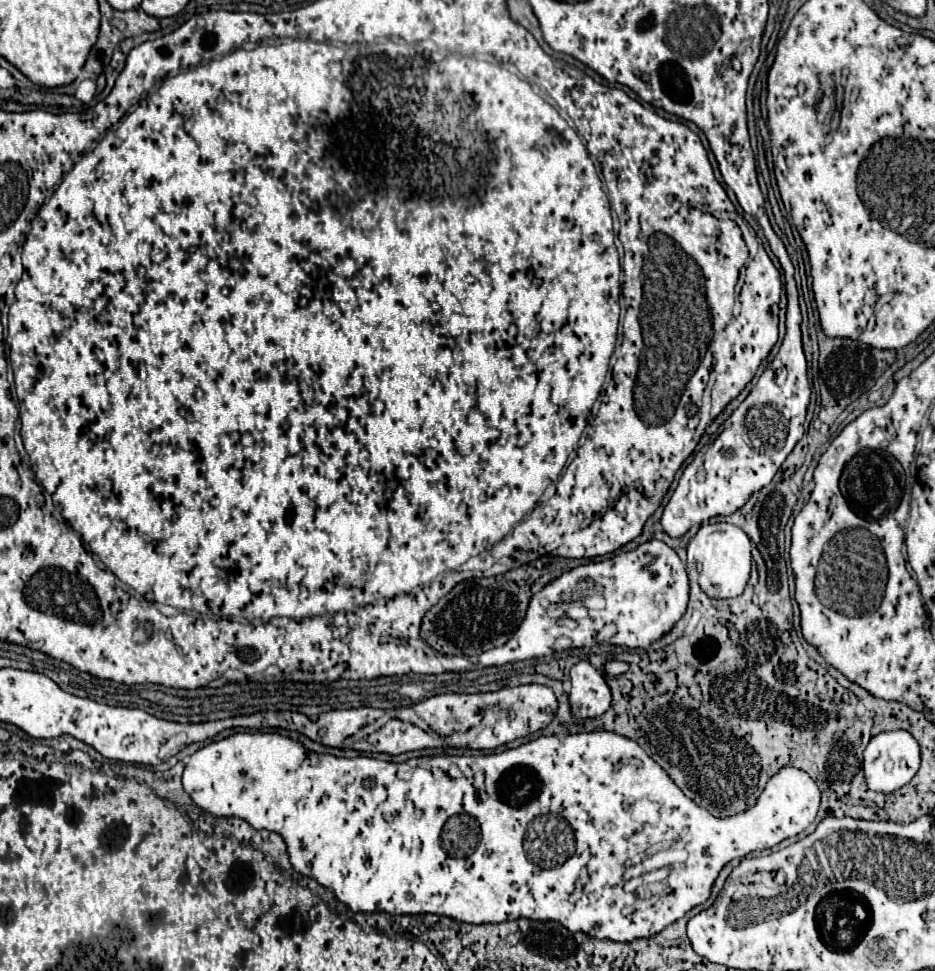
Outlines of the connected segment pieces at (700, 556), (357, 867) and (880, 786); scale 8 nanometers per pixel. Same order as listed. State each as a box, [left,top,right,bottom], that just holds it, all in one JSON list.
[[687,524,751,598],[183,732,821,942],[863,730,919,794]]

